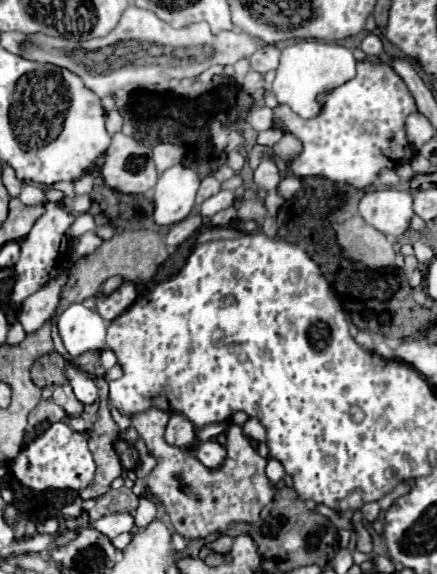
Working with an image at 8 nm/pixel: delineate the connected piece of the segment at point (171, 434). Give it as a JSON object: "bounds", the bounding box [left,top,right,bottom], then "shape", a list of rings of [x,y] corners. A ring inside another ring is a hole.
{"bounds":[165,413,193,447],"shape":[[[173,413],[169,423],[167,423],[165,441],[169,441],[175,447],[189,447],[189,445],[193,445],[193,423],[187,417]]]}

